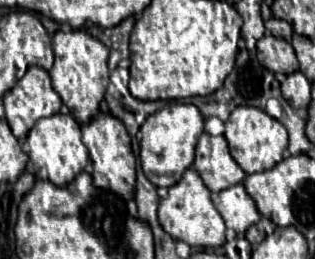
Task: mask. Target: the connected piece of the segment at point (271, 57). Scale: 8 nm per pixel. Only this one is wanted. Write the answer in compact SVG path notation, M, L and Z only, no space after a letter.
M264 35L256 47L258 47L258 61L272 73L290 75L290 73L298 71L296 53L286 39L278 39L274 35Z

